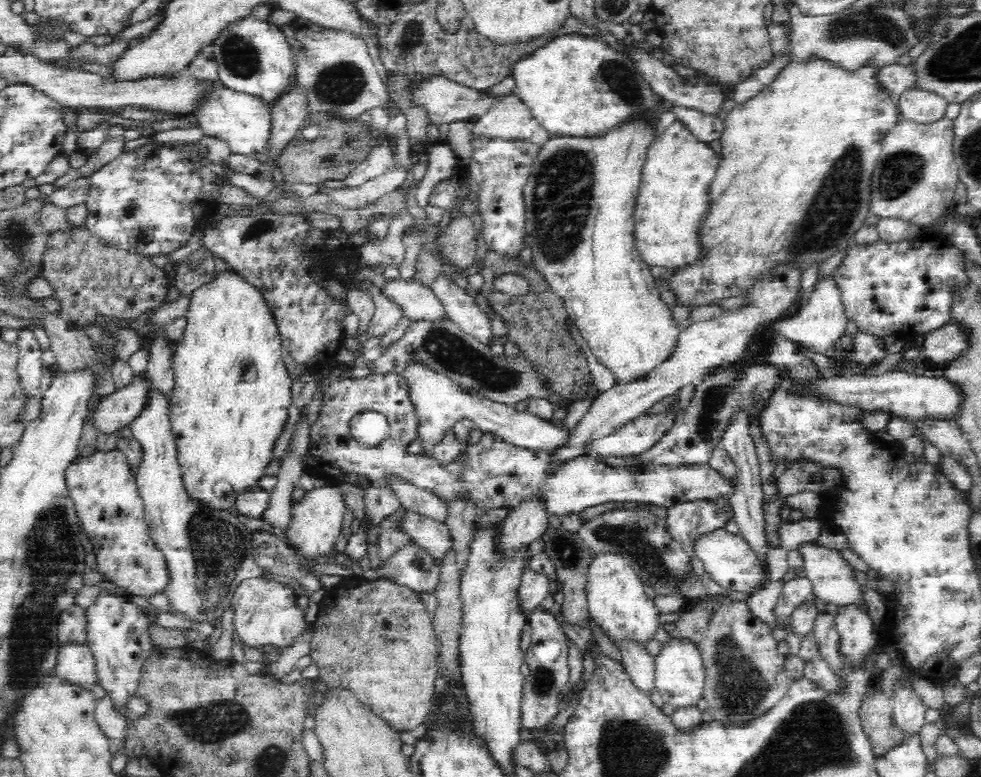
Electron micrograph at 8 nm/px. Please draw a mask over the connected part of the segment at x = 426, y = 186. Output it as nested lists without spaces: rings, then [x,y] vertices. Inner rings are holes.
[[[441,142],[425,144],[426,173],[416,191],[417,204],[421,207],[428,205],[429,196],[440,182],[449,180],[457,167],[457,158],[450,146]]]

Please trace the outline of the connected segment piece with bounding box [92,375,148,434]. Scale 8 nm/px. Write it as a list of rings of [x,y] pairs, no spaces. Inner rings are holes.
[[[144,375],[135,376],[123,389],[102,397],[92,414],[92,424],[97,432],[116,434],[117,430],[128,427],[142,412],[148,398],[148,381]]]

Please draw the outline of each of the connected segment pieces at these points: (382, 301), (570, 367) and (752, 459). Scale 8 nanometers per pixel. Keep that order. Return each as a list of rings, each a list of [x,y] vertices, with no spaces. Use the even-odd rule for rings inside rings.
[[[374,285],[370,288],[370,292],[375,304],[375,313],[368,324],[367,332],[363,336],[364,340],[374,338],[374,336],[386,335],[403,317],[400,307],[386,299]]]
[[[487,251],[482,259],[481,271],[483,275],[483,289],[489,306],[503,319],[507,328],[530,328],[530,330],[508,330],[508,338],[523,352],[523,356],[534,369],[537,368],[549,380],[550,387],[558,394],[565,396],[578,396],[582,392],[582,384],[588,378],[584,351],[576,345],[570,336],[568,313],[564,308],[564,301],[549,287],[544,275],[538,272],[538,278],[530,276],[530,298],[512,298],[494,287],[494,280],[502,274],[520,274],[524,268],[522,259],[499,255],[494,251]]]
[[[736,408],[732,410],[732,416],[730,416],[729,427],[724,430],[722,436],[722,447],[728,453],[728,456],[733,460],[736,469],[735,476],[735,491],[728,496],[729,503],[731,504],[731,510],[733,514],[733,520],[740,528],[740,536],[747,541],[750,549],[754,552],[757,560],[763,565],[764,576],[763,580],[757,585],[755,592],[764,590],[770,578],[768,575],[768,550],[769,543],[765,534],[765,515],[763,511],[763,494],[762,483],[760,482],[760,463],[758,462],[758,455],[754,448],[754,441],[749,433],[750,430],[750,418],[748,418],[748,408]]]

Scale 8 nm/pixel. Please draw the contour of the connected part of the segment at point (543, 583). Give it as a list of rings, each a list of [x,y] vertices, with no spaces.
[[[526,567],[521,578],[518,599],[525,614],[529,615],[549,596],[550,578],[543,572],[532,571],[529,567]]]

